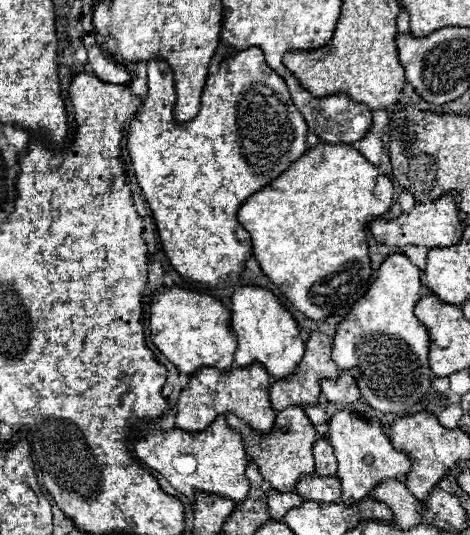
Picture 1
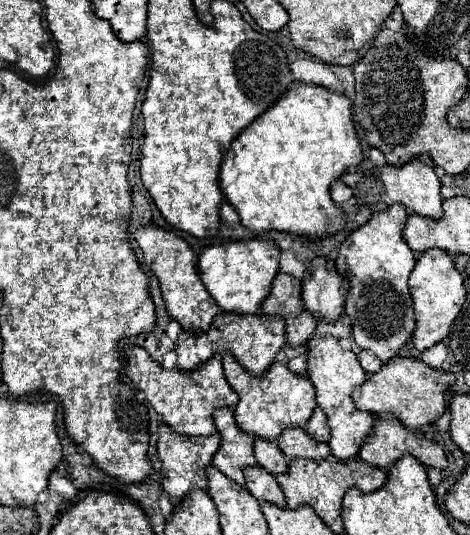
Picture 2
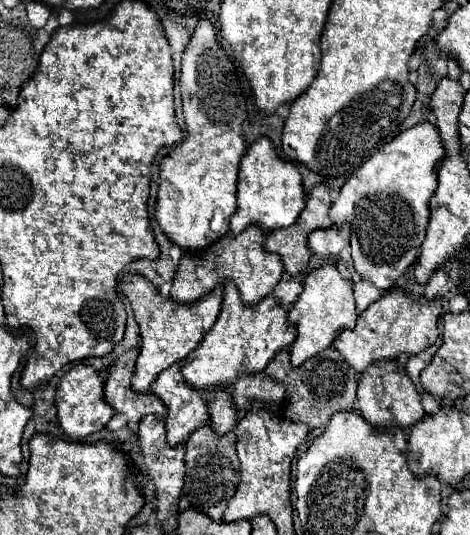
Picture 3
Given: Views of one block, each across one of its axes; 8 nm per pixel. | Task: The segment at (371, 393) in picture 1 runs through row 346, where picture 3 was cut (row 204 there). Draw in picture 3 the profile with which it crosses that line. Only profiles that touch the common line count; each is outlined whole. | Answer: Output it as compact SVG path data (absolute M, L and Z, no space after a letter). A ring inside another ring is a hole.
M420 122L404 132L400 132L394 140L386 142L378 154L372 154L364 164L360 164L352 174L350 180L340 188L336 200L330 208L330 218L336 226L348 222L352 226L352 260L354 268L362 278L368 278L376 288L390 290L396 280L410 268L410 264L418 258L418 248L422 246L428 216L430 216L430 196L436 192L438 186L438 166L444 160L444 148L438 134L438 128L430 122Z

